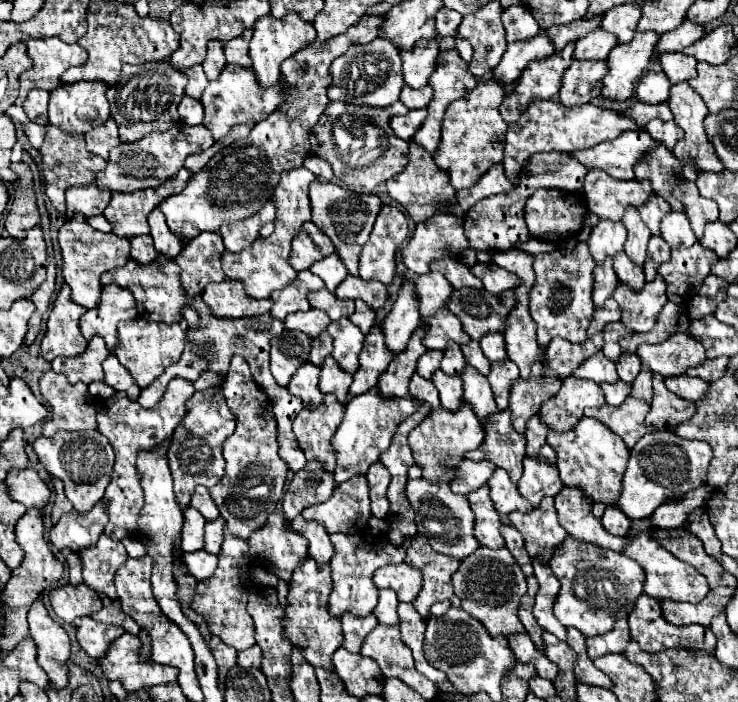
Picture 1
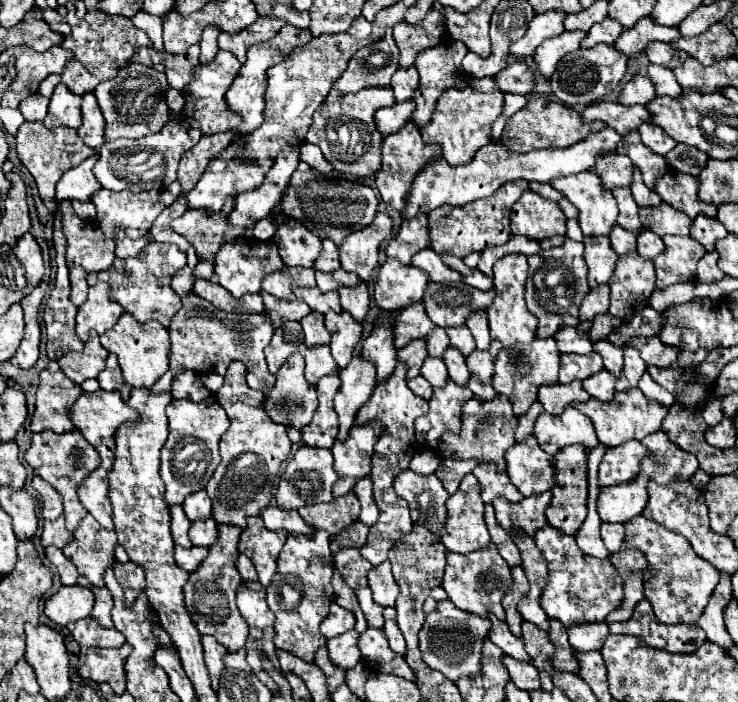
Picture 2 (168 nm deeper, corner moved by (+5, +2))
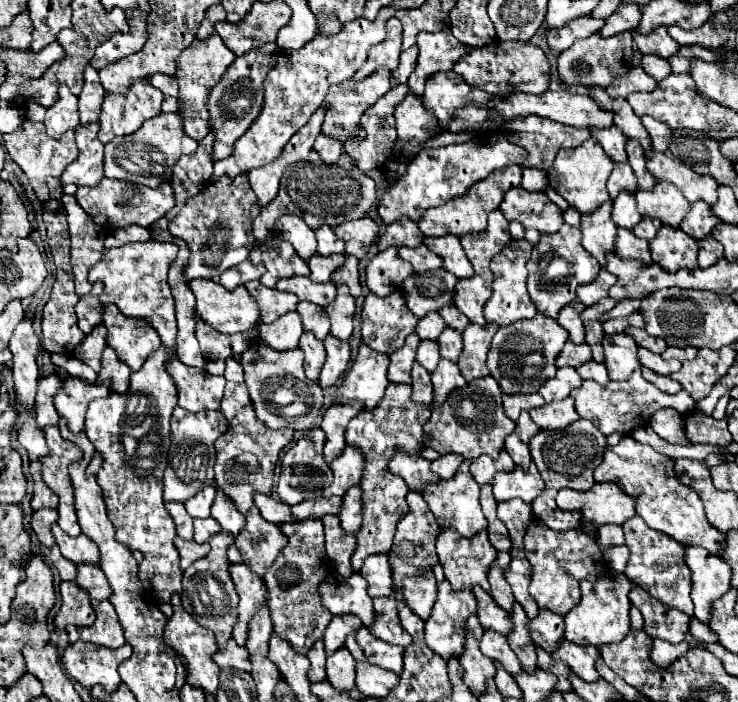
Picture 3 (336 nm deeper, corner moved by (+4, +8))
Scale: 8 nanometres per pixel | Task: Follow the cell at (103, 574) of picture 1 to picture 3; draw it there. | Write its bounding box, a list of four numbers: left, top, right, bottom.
[52,523,98,563]

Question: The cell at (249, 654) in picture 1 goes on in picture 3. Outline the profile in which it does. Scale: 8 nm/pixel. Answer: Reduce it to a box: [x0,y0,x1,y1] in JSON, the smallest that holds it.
[212,641,252,671]

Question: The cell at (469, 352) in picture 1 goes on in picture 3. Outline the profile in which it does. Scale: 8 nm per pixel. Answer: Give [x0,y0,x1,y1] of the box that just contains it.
[438,305,470,331]

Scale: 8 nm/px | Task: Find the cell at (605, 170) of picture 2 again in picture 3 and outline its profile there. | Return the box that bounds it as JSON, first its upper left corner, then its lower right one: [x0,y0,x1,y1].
[592,125,626,163]

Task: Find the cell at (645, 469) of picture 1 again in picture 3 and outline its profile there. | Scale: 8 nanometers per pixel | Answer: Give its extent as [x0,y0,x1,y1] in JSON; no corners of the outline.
[556,483,636,529]

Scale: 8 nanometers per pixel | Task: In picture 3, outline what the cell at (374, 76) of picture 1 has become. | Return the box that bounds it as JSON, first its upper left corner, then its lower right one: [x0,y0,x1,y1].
[354,17,402,81]

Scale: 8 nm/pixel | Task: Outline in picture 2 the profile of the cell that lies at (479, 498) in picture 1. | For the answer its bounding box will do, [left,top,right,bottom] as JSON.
[441,473,491,553]

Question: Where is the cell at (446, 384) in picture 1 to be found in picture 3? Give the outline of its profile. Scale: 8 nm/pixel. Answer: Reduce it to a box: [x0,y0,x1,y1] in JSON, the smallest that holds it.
[416,339,440,371]

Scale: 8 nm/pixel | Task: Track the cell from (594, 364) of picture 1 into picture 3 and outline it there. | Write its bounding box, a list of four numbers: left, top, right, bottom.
[556,341,592,367]

